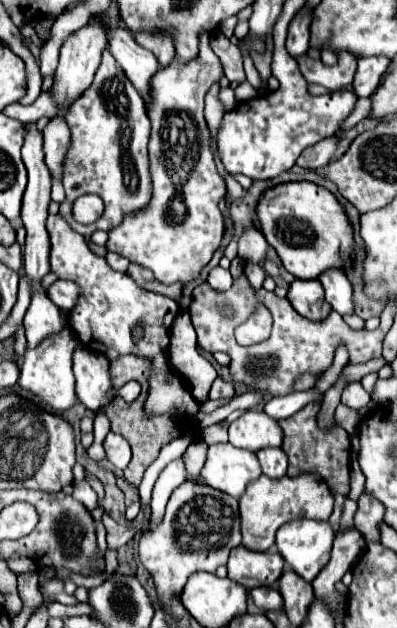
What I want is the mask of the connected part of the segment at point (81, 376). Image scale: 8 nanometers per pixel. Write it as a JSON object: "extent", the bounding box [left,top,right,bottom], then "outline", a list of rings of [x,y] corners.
{"extent":[73,345,115,411],"outline":[[[79,345],[73,353],[73,373],[75,373],[75,393],[77,399],[91,411],[97,411],[101,407],[105,407],[107,403],[113,401],[115,397],[115,389],[111,385],[111,375],[109,375],[109,361],[103,353],[93,353],[91,349],[87,349],[85,345]]]}

